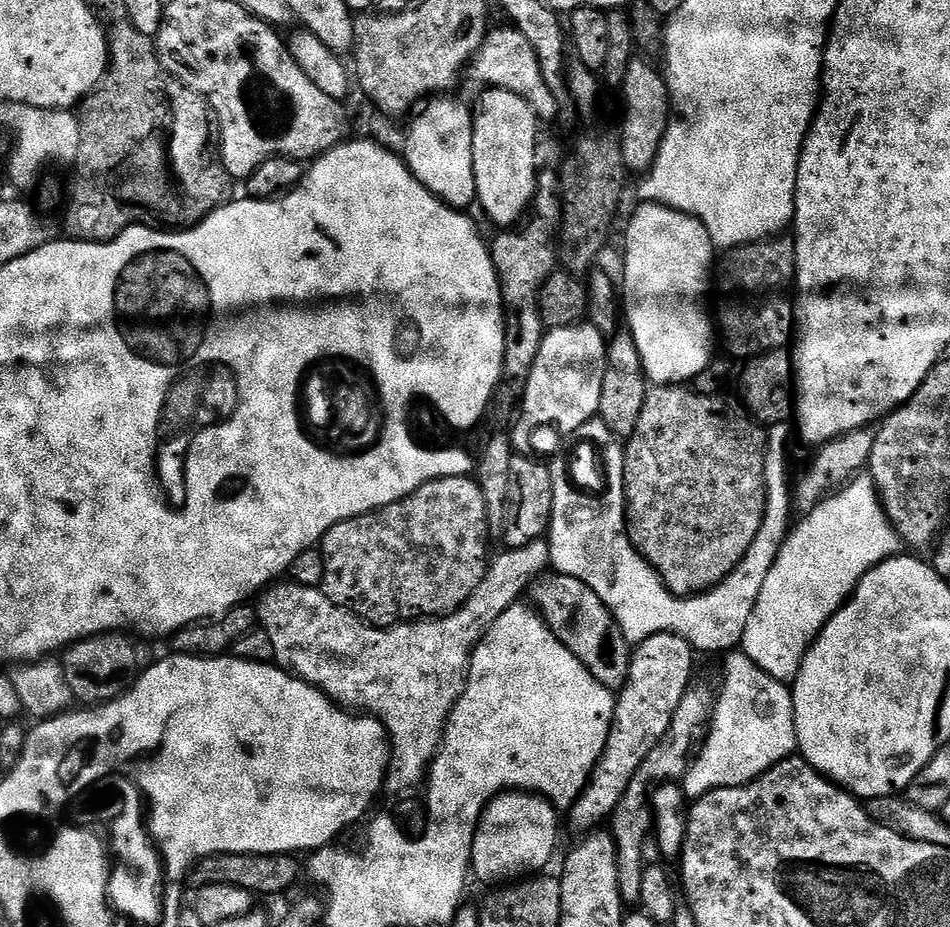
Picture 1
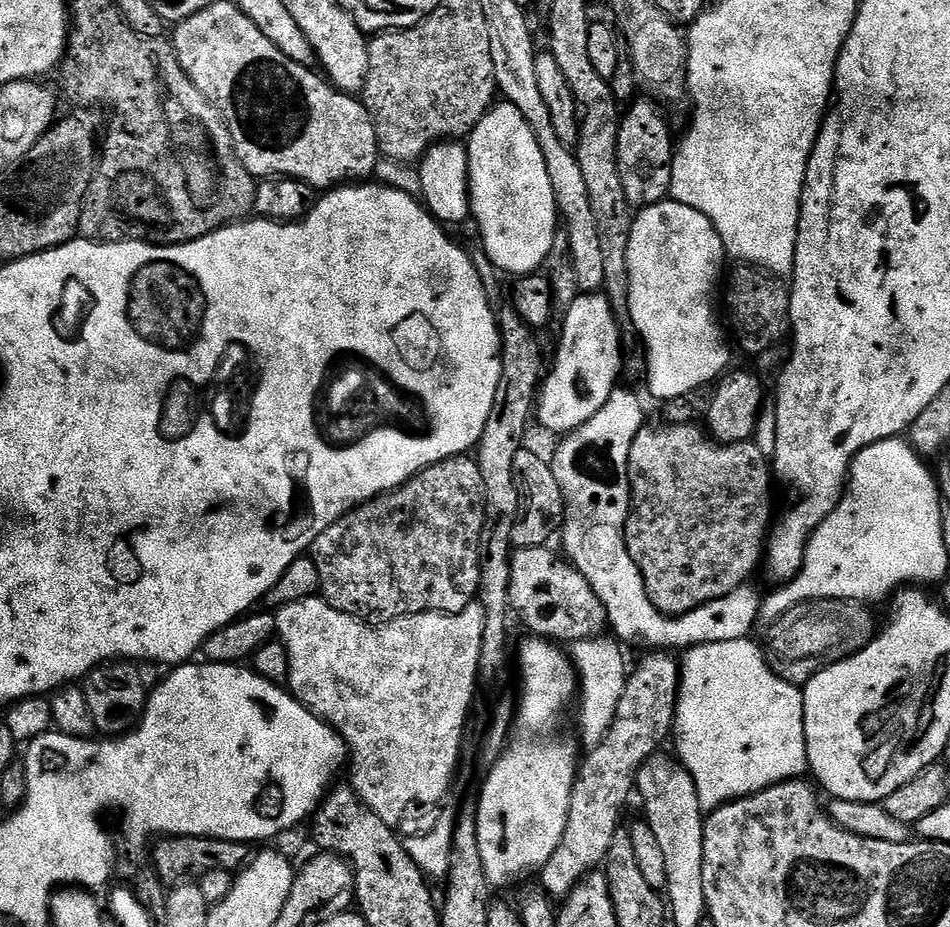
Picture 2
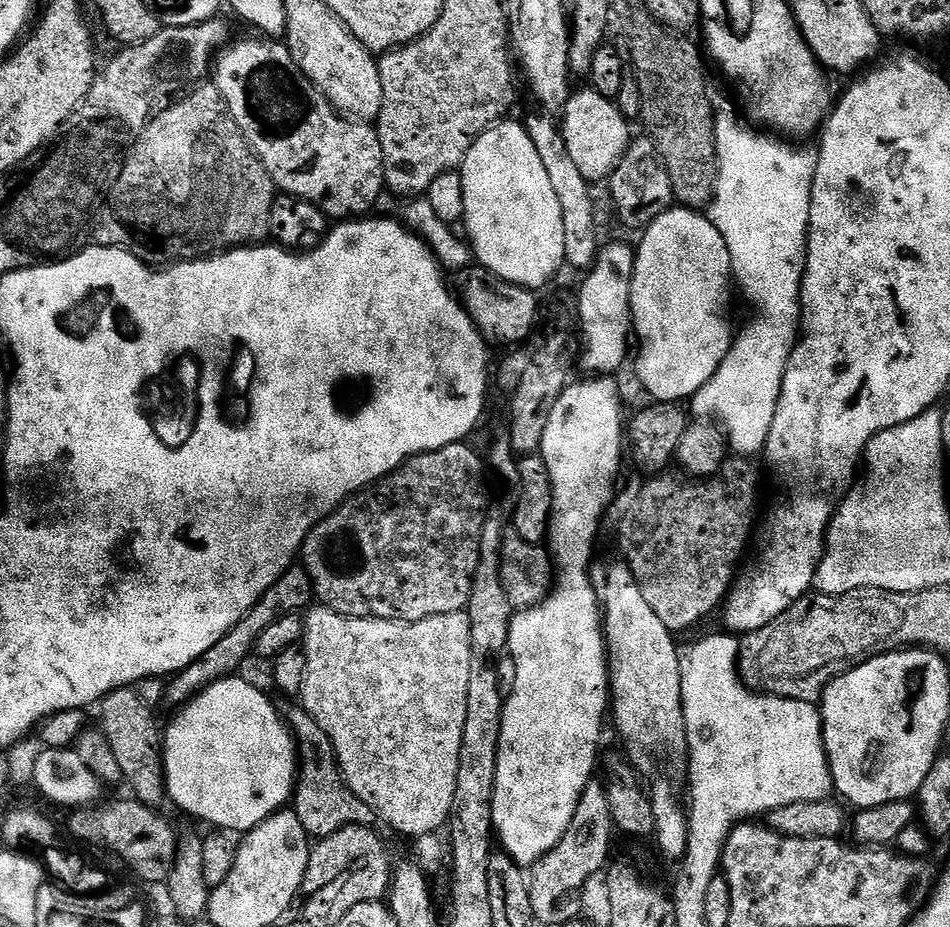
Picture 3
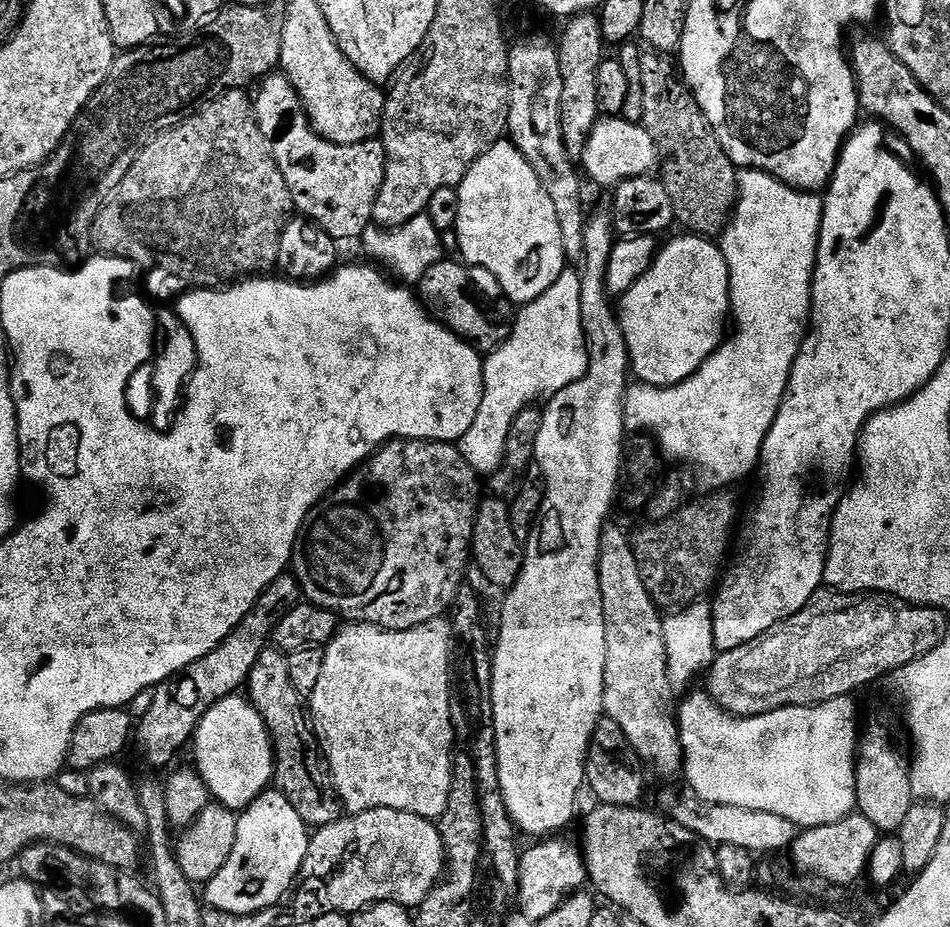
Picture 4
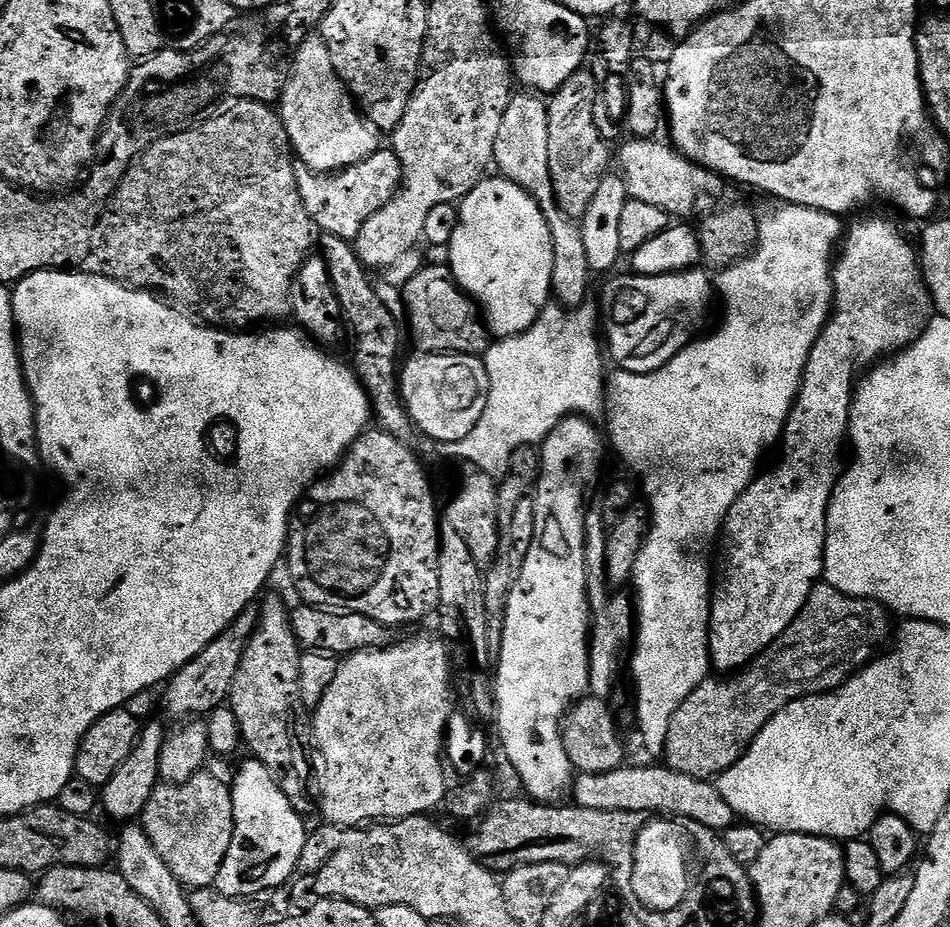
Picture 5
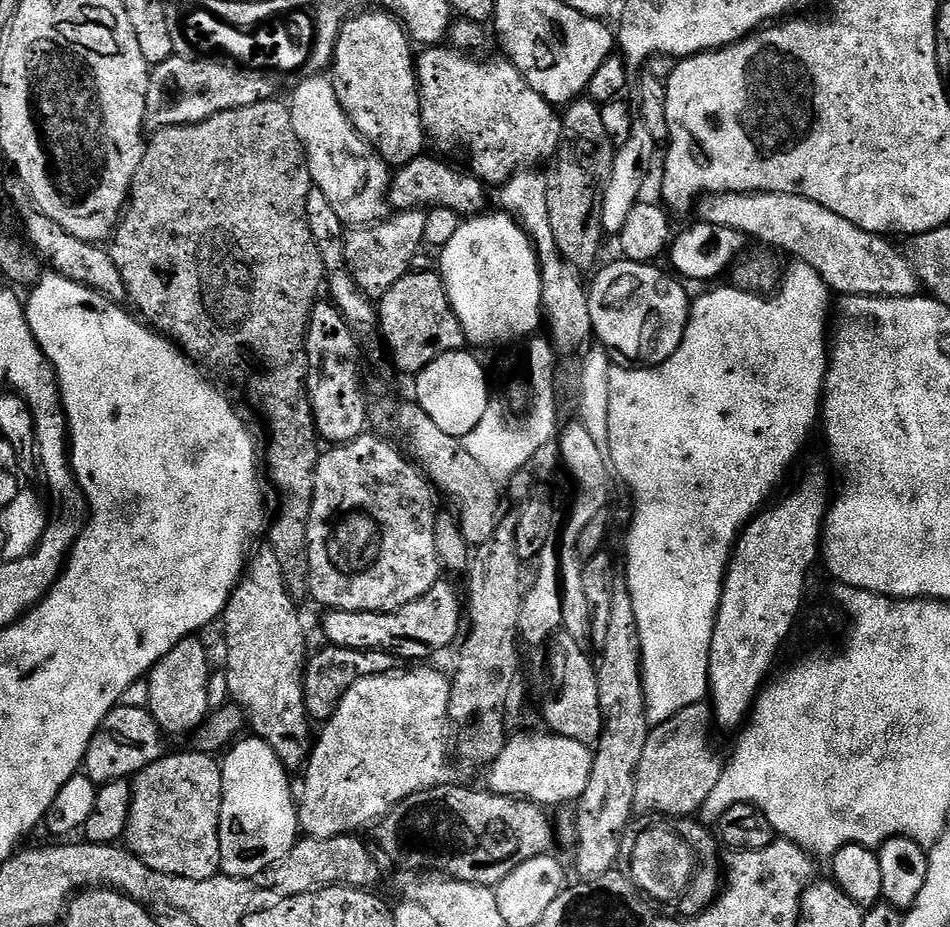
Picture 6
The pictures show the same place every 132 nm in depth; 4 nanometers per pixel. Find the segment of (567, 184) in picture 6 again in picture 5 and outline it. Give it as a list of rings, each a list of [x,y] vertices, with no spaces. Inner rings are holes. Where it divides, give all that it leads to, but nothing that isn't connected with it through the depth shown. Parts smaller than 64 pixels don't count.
[[[589,70],[575,72],[547,101],[550,118],[550,170],[556,199],[567,208],[573,218],[583,217],[594,202],[594,194],[604,180],[609,179],[608,163],[613,163],[614,152],[609,141],[600,133],[596,121],[596,105],[600,102],[602,87]]]

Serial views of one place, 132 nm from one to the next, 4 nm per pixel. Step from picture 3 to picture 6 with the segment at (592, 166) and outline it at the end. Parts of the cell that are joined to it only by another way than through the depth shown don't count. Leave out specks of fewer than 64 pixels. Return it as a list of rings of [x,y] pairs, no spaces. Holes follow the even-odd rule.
[[[722,192],[705,199],[699,208],[701,214],[699,217],[705,224],[738,230],[745,238],[752,239],[753,236],[761,245],[771,246],[781,253],[789,252],[790,255],[796,256],[792,258],[818,270],[820,277],[828,283],[829,289],[841,297],[921,295],[922,283],[915,266],[901,249],[899,252],[892,245],[895,243],[891,239],[854,226],[854,222],[834,214],[834,210],[826,210],[826,206],[810,198],[802,198],[785,192]]]

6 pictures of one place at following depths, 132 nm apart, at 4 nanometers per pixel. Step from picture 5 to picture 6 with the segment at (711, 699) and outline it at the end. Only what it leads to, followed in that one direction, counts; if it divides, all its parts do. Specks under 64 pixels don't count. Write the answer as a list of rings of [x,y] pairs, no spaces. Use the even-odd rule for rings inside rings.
[[[701,702],[655,725],[636,775],[636,803],[641,809],[660,811],[665,817],[695,817],[699,813],[724,769],[712,745],[712,720],[714,724],[713,709]]]

